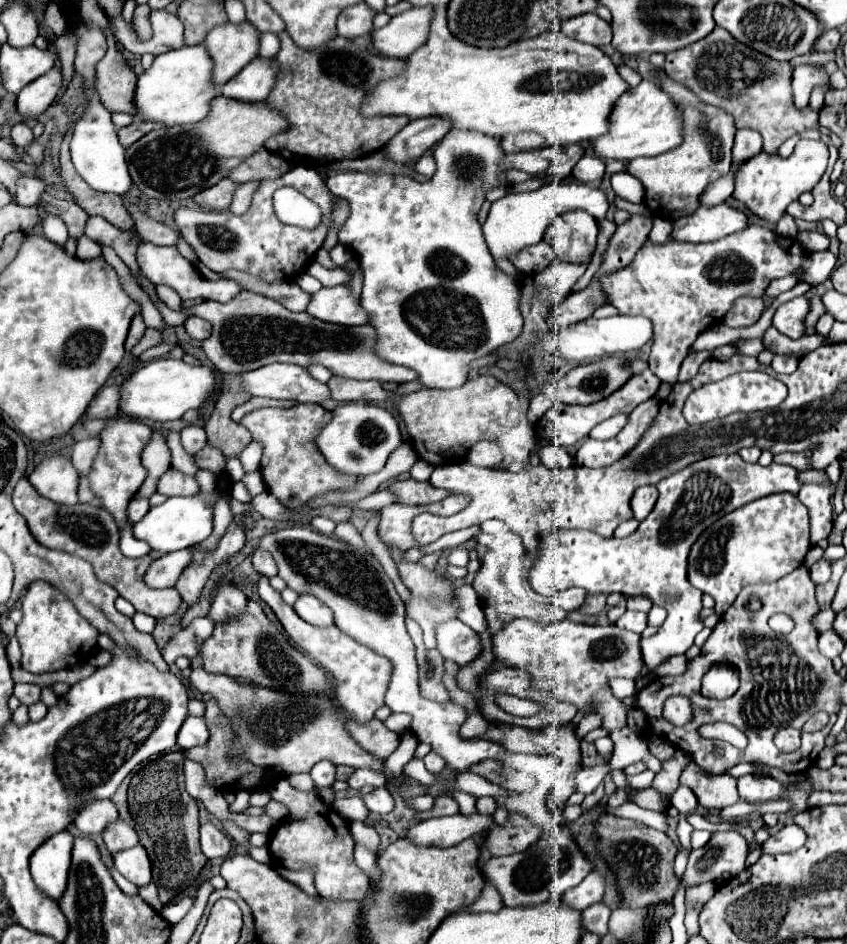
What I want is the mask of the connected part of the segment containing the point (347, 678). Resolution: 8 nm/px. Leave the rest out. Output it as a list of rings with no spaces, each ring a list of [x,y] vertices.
[[[265,576],[259,578],[259,596],[277,614],[277,618],[283,624],[289,638],[309,658],[313,658],[319,666],[323,666],[333,676],[339,702],[357,718],[357,722],[365,722],[365,720],[369,722],[373,718],[375,710],[383,706],[383,696],[387,692],[387,684],[389,684],[389,678],[391,678],[391,662],[387,658],[375,654],[367,646],[355,642],[347,634],[343,634],[337,626],[319,628],[319,626],[313,626],[313,624],[307,624],[305,620],[301,620],[297,616],[297,612],[293,610],[293,606],[289,606],[281,598],[281,594],[271,588],[271,584],[269,584],[269,580]]]

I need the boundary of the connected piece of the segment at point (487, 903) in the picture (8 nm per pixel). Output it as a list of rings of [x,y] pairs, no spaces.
[[[487,882],[487,884],[485,884],[485,890],[483,890],[483,894],[479,896],[479,900],[475,900],[471,906],[465,906],[465,908],[461,908],[459,912],[497,912],[501,906],[503,906],[503,902],[501,902],[501,896],[497,894],[495,886]]]

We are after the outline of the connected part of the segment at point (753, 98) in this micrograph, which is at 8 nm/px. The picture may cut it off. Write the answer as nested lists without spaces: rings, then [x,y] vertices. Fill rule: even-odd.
[[[717,26],[703,40],[669,52],[663,68],[669,78],[685,84],[701,102],[729,112],[737,128],[757,130],[765,140],[767,154],[775,154],[793,134],[819,128],[819,112],[811,106],[797,108],[791,100],[791,64],[769,60],[769,56],[737,42],[725,28]]]

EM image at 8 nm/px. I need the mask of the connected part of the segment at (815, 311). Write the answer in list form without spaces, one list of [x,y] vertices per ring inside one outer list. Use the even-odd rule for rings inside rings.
[[[813,296],[813,298],[811,298],[811,310],[809,310],[807,320],[805,320],[805,324],[811,328],[811,334],[815,332],[815,324],[817,324],[817,320],[819,320],[823,314],[825,314],[825,306],[821,304],[821,296]]]

